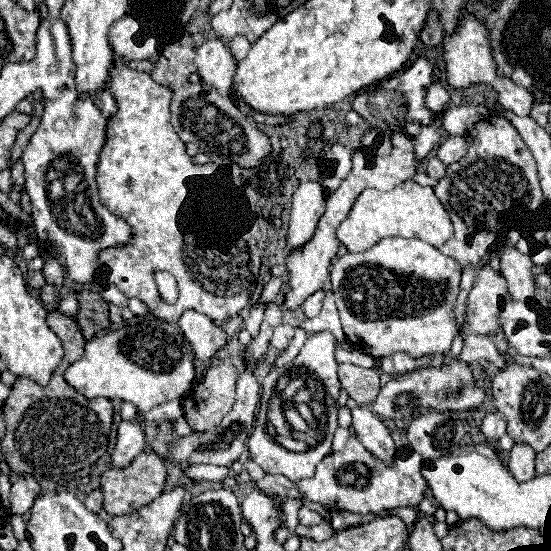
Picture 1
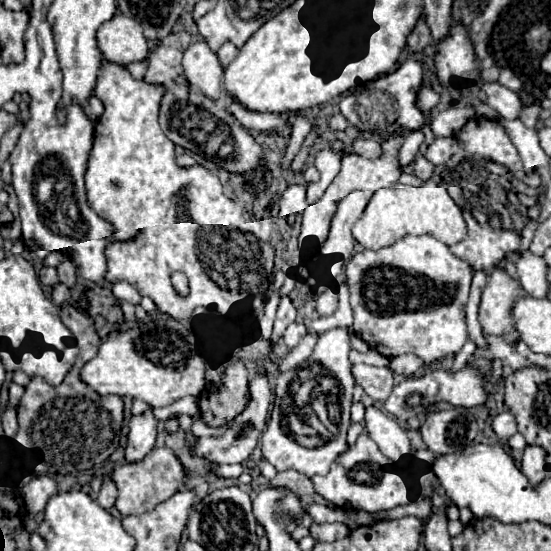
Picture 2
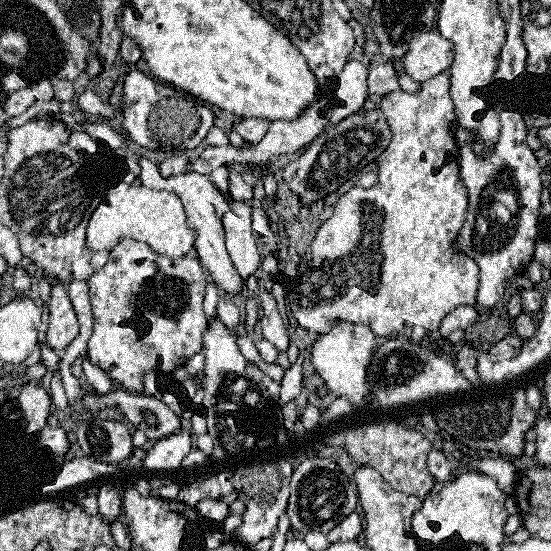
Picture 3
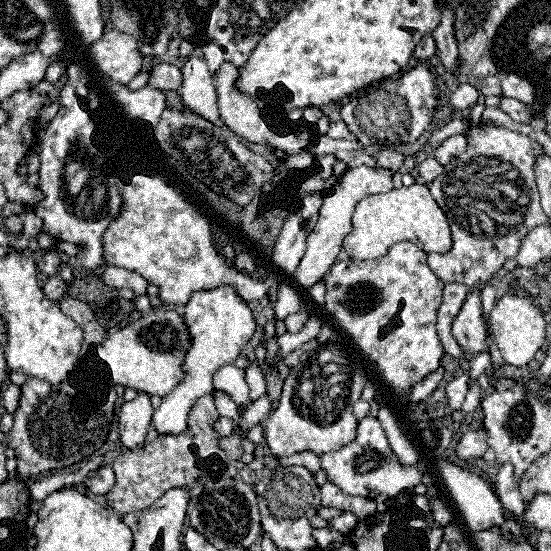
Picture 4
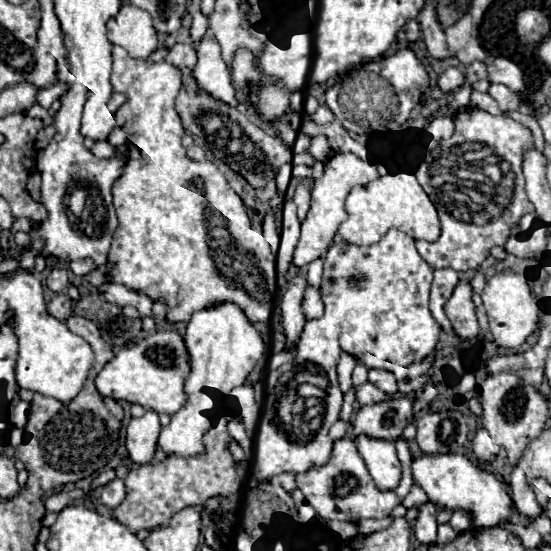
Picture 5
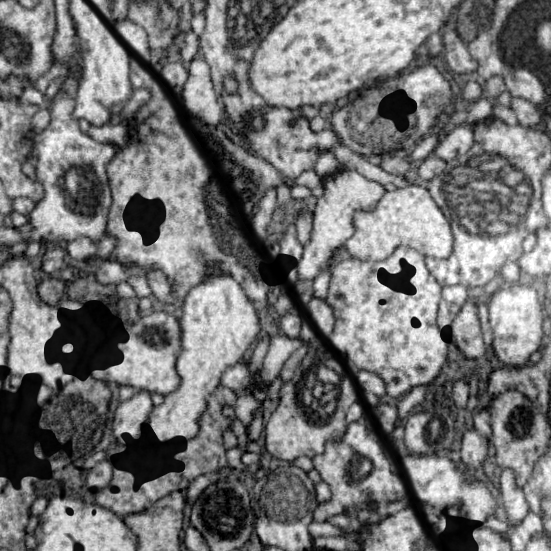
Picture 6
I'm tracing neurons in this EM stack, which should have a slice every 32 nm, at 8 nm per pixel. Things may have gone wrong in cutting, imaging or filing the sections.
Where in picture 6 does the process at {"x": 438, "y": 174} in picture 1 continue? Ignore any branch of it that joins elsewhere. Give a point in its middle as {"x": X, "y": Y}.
{"x": 431, "y": 168}

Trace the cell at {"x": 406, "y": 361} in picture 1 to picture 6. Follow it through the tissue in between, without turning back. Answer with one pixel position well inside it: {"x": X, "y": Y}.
{"x": 366, "y": 380}

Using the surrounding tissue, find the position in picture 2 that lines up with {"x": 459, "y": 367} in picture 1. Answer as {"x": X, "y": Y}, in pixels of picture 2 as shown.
{"x": 472, "y": 365}

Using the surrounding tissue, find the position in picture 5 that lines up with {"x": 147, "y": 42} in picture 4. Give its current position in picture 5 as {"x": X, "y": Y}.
{"x": 162, "y": 19}

